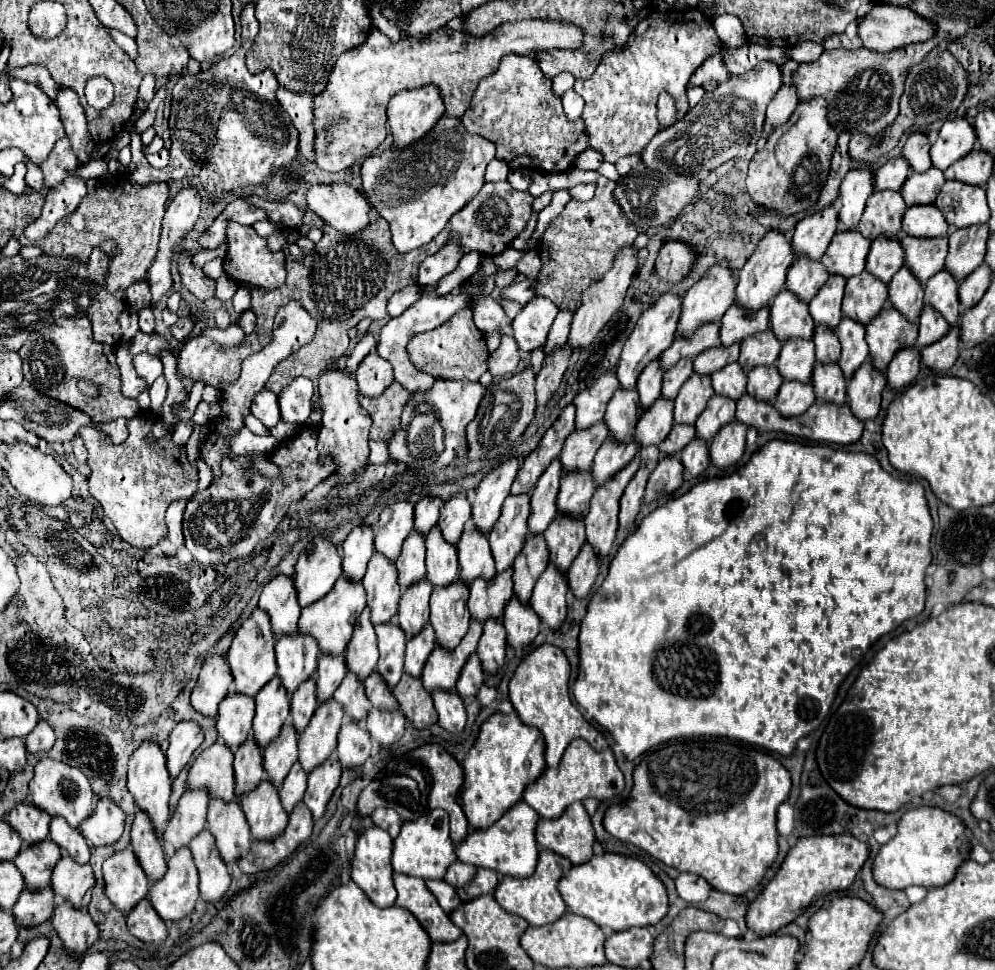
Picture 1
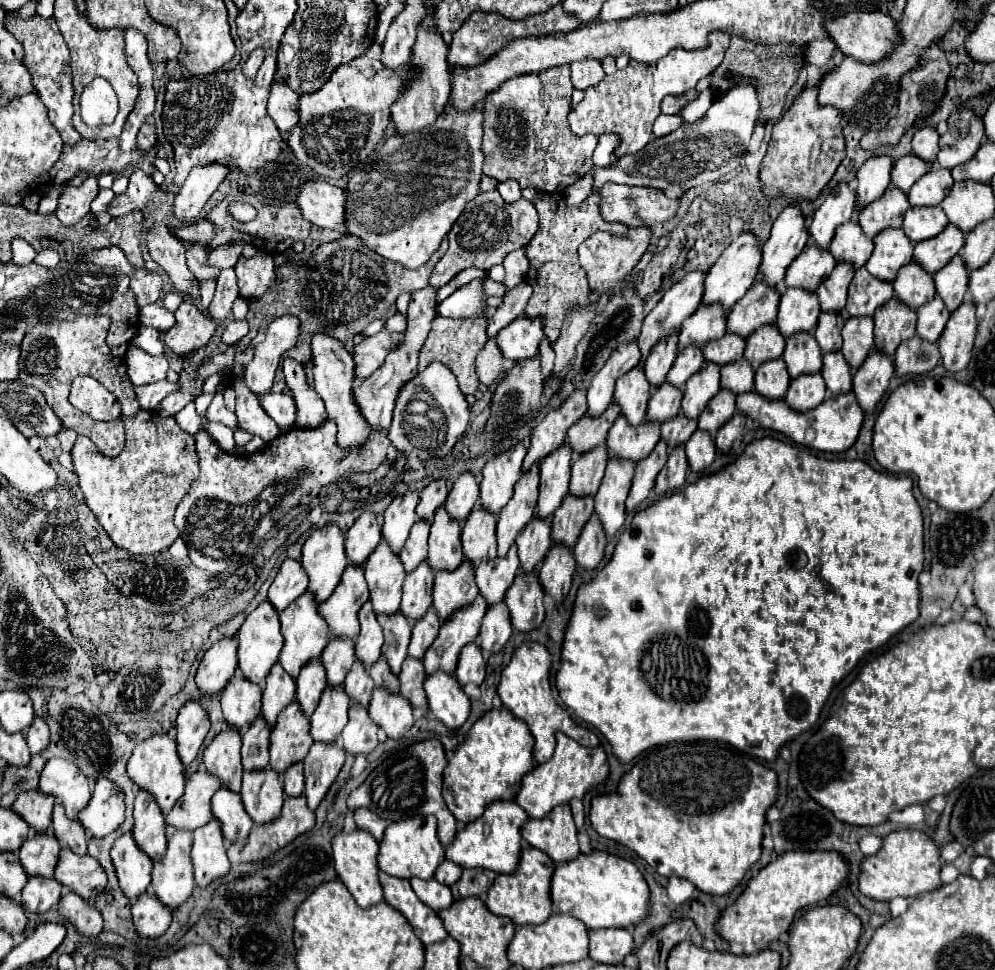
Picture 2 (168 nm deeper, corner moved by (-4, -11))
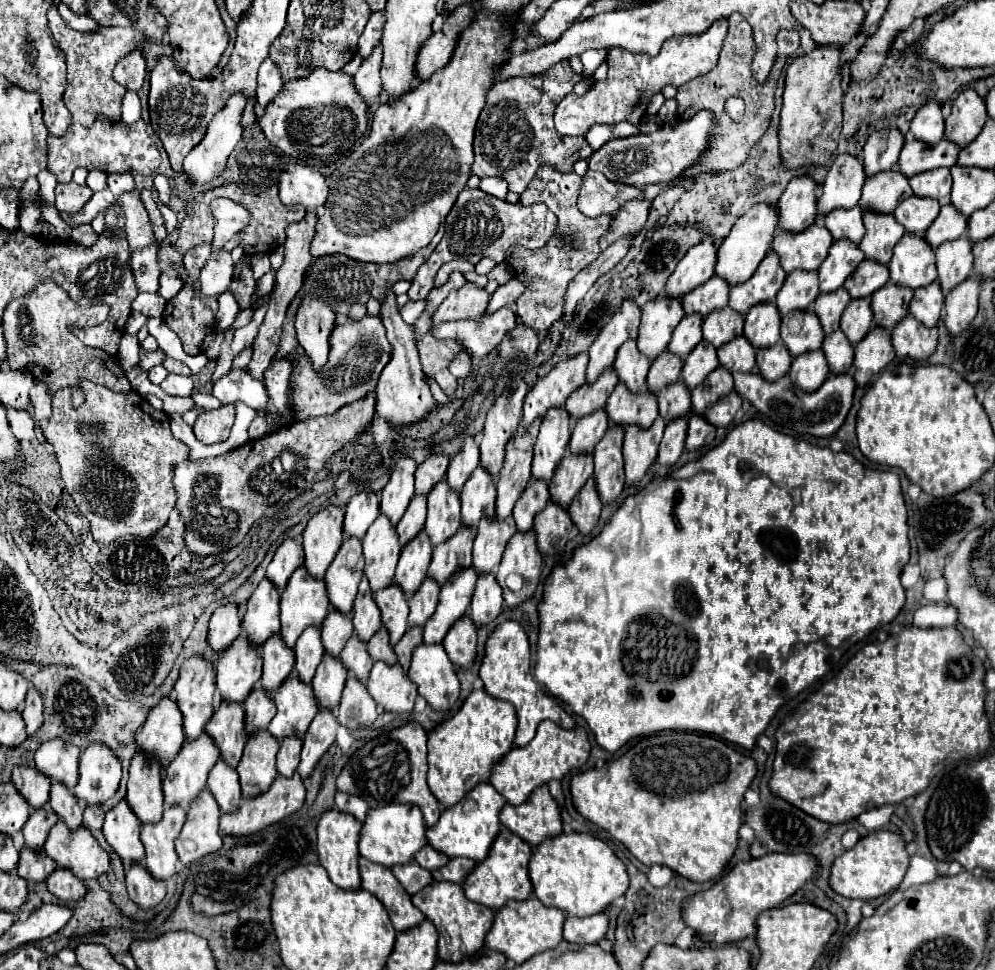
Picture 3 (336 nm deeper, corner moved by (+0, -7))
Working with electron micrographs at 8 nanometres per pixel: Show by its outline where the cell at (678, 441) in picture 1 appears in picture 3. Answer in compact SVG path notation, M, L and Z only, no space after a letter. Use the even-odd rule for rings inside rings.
M682 378L674 386L666 386L666 390L660 390L658 394L658 410L666 422L688 416L690 406L690 392Z

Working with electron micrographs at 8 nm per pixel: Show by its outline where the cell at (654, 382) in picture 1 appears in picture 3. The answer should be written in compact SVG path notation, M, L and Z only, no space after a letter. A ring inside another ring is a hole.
M658 296L642 308L642 324L638 336L638 350L646 354L650 362L668 348L672 330L684 318L680 300Z

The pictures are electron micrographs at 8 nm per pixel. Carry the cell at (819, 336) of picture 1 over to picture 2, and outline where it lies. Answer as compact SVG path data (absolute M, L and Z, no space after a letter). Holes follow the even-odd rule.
M844 310L840 312L822 312L820 314L820 320L818 320L818 326L814 330L814 338L818 340L822 352L834 352L834 350L840 350L842 348L842 326L846 322L846 314Z

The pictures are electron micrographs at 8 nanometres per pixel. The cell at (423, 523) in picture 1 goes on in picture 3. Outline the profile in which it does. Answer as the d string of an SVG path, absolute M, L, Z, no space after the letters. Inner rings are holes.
M430 456L416 468L416 494L428 496L432 486L436 486L446 470L448 470L448 456Z

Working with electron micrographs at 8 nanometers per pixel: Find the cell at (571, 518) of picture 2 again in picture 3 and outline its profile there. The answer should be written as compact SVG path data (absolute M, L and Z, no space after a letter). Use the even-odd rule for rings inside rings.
M566 454L564 460L560 462L554 478L548 484L552 502L558 504L560 508L568 510L570 502L580 494L582 486L590 480L592 470L594 470L594 464L590 458Z

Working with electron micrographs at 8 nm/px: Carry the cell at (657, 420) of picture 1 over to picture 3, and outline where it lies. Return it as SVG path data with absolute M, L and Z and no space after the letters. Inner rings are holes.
M664 352L660 354L652 366L650 366L650 372L648 372L648 390L652 394L658 394L658 390L678 382L680 378L680 372L682 372L682 360L678 360L674 354L670 352Z

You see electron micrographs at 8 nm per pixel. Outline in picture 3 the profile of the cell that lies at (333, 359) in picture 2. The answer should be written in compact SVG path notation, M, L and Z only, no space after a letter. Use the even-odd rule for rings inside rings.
M302 298L302 304L296 314L296 332L298 342L304 348L306 356L312 362L314 370L326 366L330 354L330 334L334 330L334 312L330 306L324 306L316 298Z

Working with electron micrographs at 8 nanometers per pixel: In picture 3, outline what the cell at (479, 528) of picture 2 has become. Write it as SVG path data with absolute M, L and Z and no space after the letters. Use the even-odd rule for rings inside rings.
M478 466L464 484L460 500L462 500L462 524L466 528L476 530L482 518L494 518L496 484L482 466Z

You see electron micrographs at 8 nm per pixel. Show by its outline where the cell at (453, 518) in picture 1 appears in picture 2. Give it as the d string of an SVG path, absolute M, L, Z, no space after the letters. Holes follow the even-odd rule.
M462 472L456 482L452 484L452 490L448 492L446 498L446 510L458 518L460 522L464 522L470 514L470 510L476 506L478 500L478 480L474 478L472 472Z

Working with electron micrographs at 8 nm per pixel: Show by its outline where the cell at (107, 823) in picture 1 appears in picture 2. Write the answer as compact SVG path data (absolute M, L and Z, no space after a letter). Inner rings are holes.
M100 776L88 806L80 810L78 820L92 836L114 832L118 824L124 822L124 794L106 776Z

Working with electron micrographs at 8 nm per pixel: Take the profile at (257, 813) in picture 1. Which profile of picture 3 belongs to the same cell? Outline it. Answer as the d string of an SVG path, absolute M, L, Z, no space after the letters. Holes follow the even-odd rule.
M258 732L250 736L242 760L236 768L236 772L240 774L242 798L254 798L268 790L268 786L278 776L276 754L278 740L272 738L268 732Z

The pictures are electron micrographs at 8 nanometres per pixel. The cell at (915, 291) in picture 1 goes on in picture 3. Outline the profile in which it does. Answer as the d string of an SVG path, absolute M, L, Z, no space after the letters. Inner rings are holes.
M906 232L904 238L896 244L894 256L888 264L890 282L910 290L928 286L938 276L934 262L934 250L926 246L924 238Z

